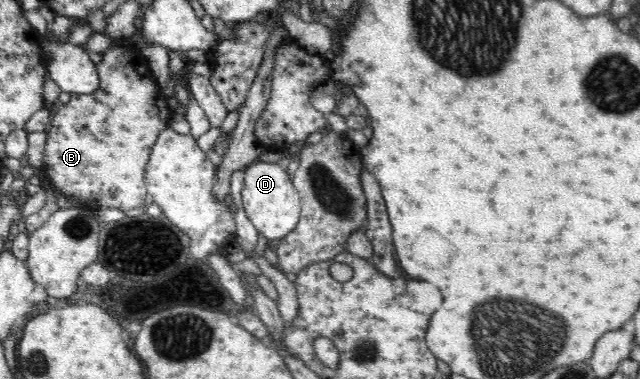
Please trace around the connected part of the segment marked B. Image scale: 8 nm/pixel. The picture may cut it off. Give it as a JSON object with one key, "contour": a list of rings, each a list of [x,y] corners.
{"contour":[[[133,37],[114,41],[111,49],[102,54],[103,60],[95,64],[99,72],[99,90],[91,96],[73,94],[67,105],[56,104],[51,110],[41,176],[66,198],[77,199],[92,211],[99,207],[113,207],[127,212],[141,207],[145,201],[147,191],[143,175],[151,157],[151,147],[155,145],[157,135],[167,129],[173,111]]]}

